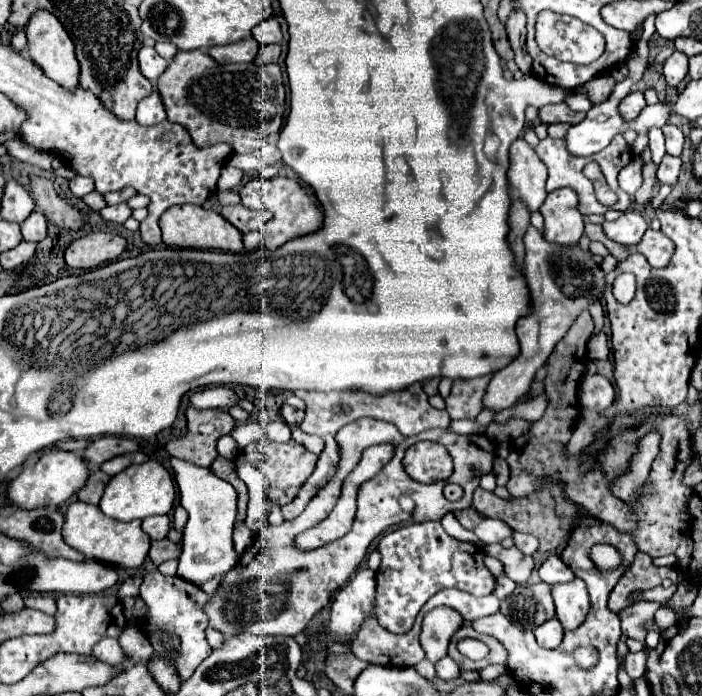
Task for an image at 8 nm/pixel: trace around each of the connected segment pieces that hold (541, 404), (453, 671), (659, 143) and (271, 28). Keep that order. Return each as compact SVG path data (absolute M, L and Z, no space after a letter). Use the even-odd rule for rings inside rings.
M545 394L527 400L517 402L511 408L507 408L495 414L494 420L497 423L505 423L510 418L522 418L529 422L539 420L547 408L547 397Z
M445 656L443 660L439 660L435 664L435 670L437 670L437 676L443 678L443 680L455 680L459 676L459 666L449 656Z
M653 128L653 132L649 132L649 148L653 154L653 164L659 164L661 158L665 156L665 142L663 142L663 132L659 128Z
M269 18L269 20L263 20L261 24L257 24L253 30L253 36L257 38L259 44L275 44L275 42L283 40L281 26L275 18Z

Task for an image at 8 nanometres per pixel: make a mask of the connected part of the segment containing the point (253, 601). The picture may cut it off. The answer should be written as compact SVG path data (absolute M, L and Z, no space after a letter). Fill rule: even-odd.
M359 418L347 424L345 428L339 430L337 442L341 448L341 462L333 480L329 480L329 484L317 492L317 496L307 504L301 516L297 516L291 522L287 520L281 526L265 528L257 536L255 544L241 556L241 562L225 574L221 586L205 606L211 628L217 628L225 636L239 634L239 632L251 632L257 636L267 636L267 634L297 636L299 632L303 632L307 622L325 604L329 604L331 596L351 578L351 574L365 558L365 552L377 534L401 522L441 520L447 512L469 508L473 500L473 492L479 486L479 476L491 472L491 462L497 454L495 444L489 442L483 434L475 434L473 438L473 436L461 436L449 432L449 428L433 428L417 436L405 438L393 424L379 422L373 418ZM419 440L433 440L447 448L455 464L455 470L449 476L449 480L435 482L435 484L421 484L407 476L407 472L401 466L401 460L405 456L405 450ZM377 444L393 444L395 454L393 460L389 460L389 464L385 464L385 468L381 468L381 472L375 478L361 484L357 492L357 514L355 514L353 530L347 536L323 548L311 552L299 552L291 544L293 536L327 518L327 514L335 508L335 500L341 494L345 476L353 472L353 468L359 464L363 450ZM447 482L455 482L465 490L465 496L459 502L449 502L443 496L443 488ZM405 500L411 500L411 512L407 506L403 506Z

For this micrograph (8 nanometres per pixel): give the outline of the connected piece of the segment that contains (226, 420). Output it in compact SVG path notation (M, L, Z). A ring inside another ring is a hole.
M189 406L185 414L187 438L167 442L165 448L175 458L189 460L197 466L211 466L217 458L217 438L229 434L235 428L235 420L225 410L197 410L193 406ZM205 426L213 426L213 430L207 430Z

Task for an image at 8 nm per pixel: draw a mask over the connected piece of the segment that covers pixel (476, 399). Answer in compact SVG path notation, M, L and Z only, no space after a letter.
M493 372L487 376L479 376L475 380L455 380L451 394L445 398L445 410L449 412L451 420L469 418L475 420L483 406L485 388L489 384L489 378L493 378Z

